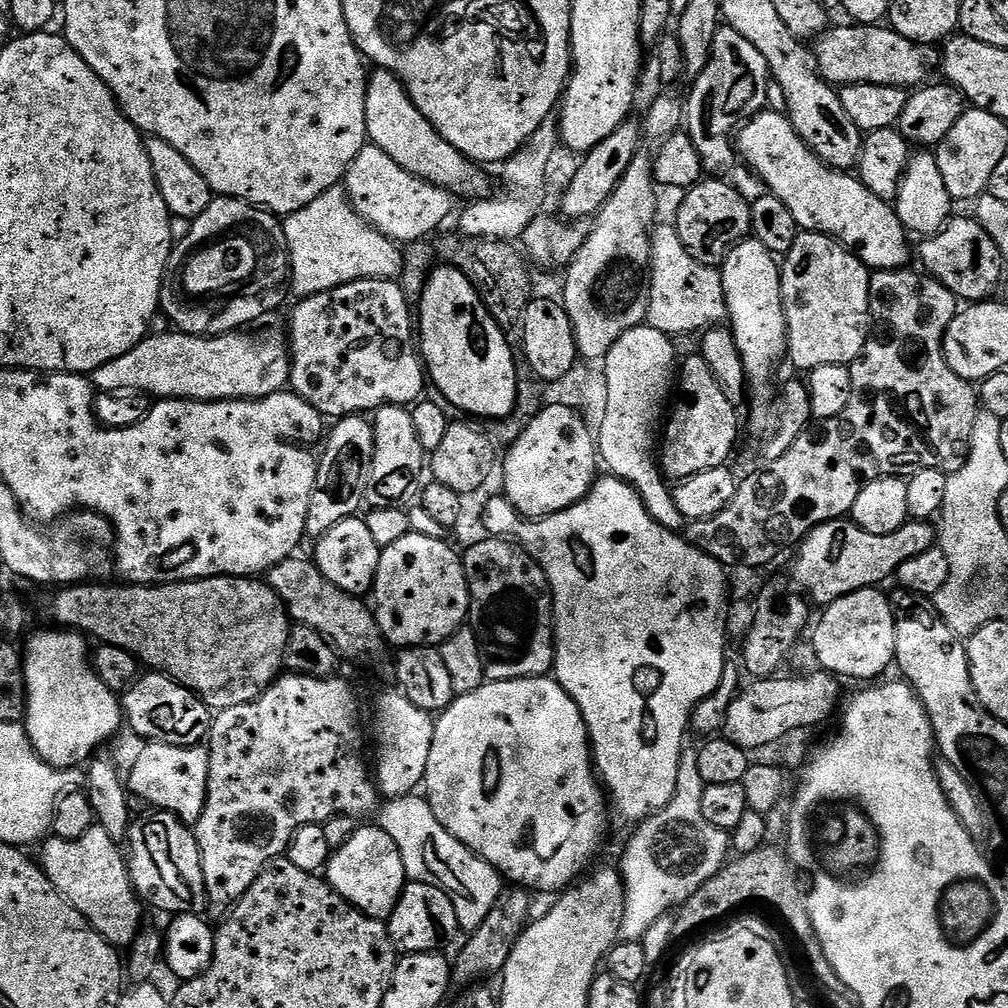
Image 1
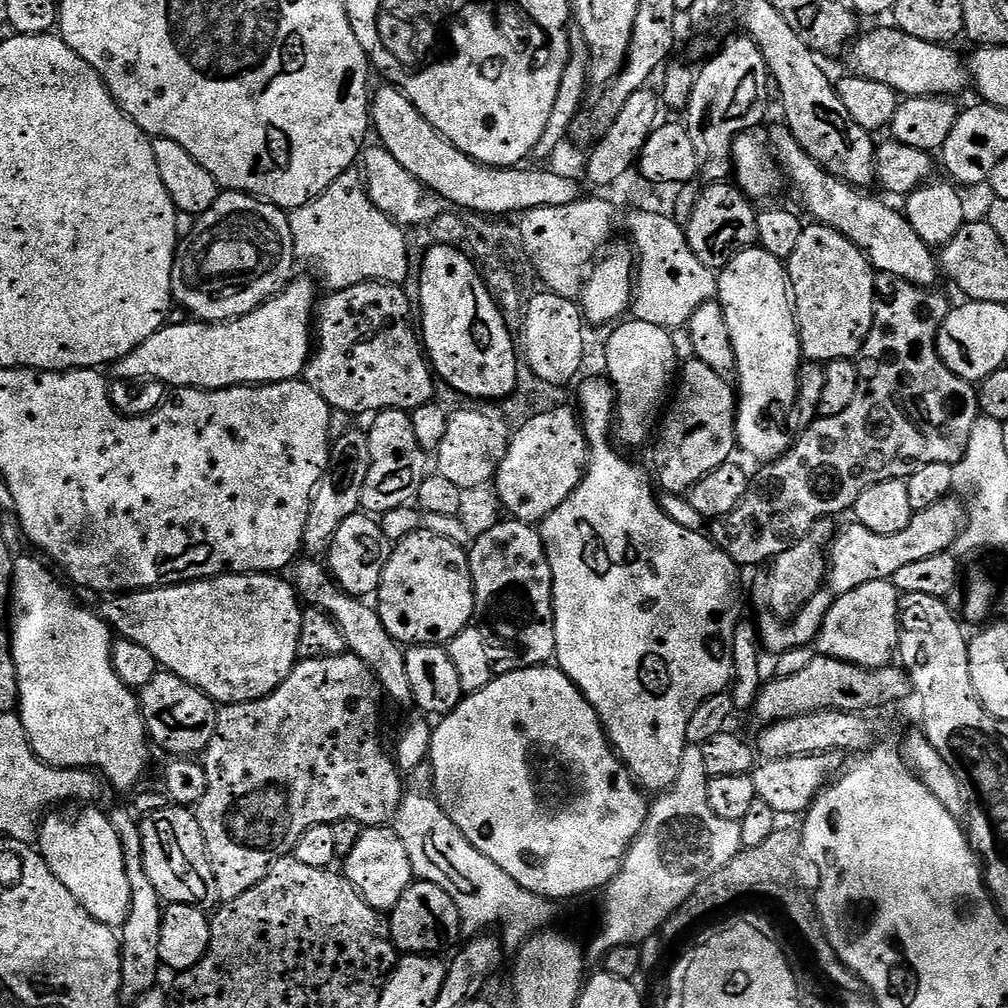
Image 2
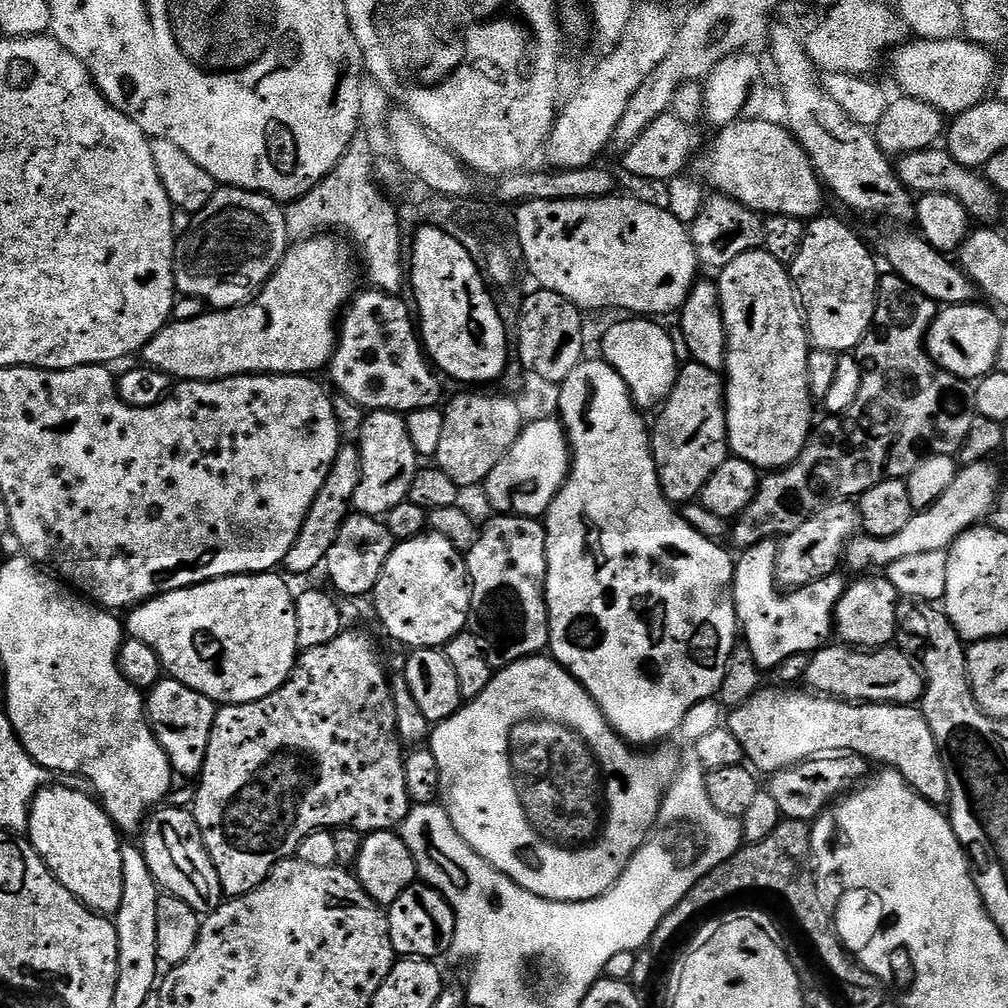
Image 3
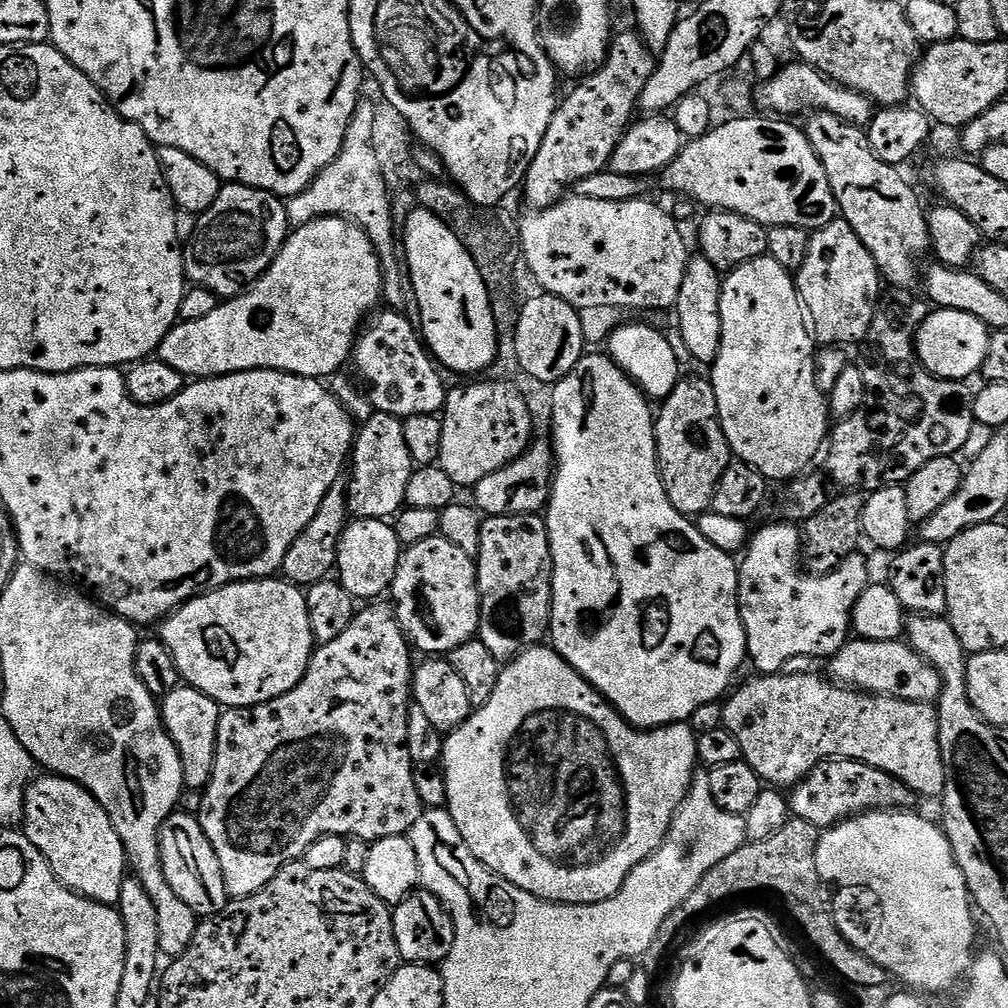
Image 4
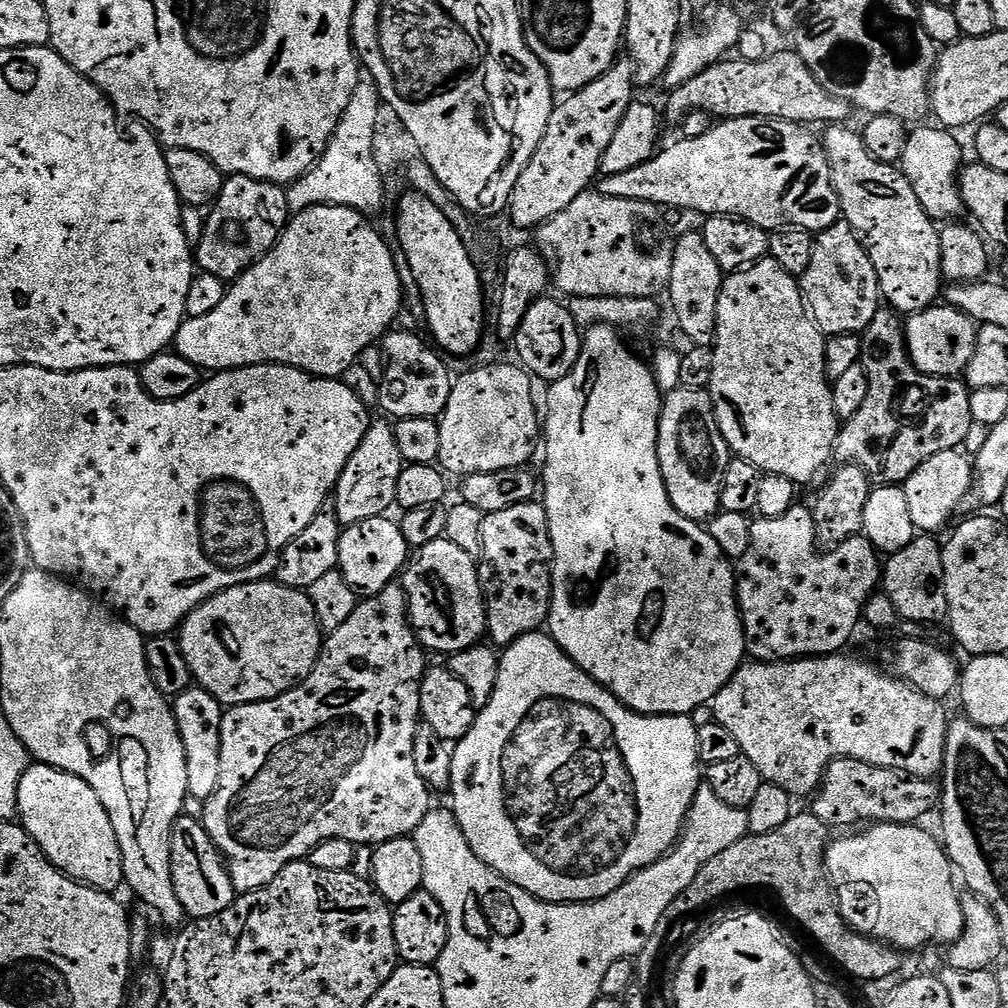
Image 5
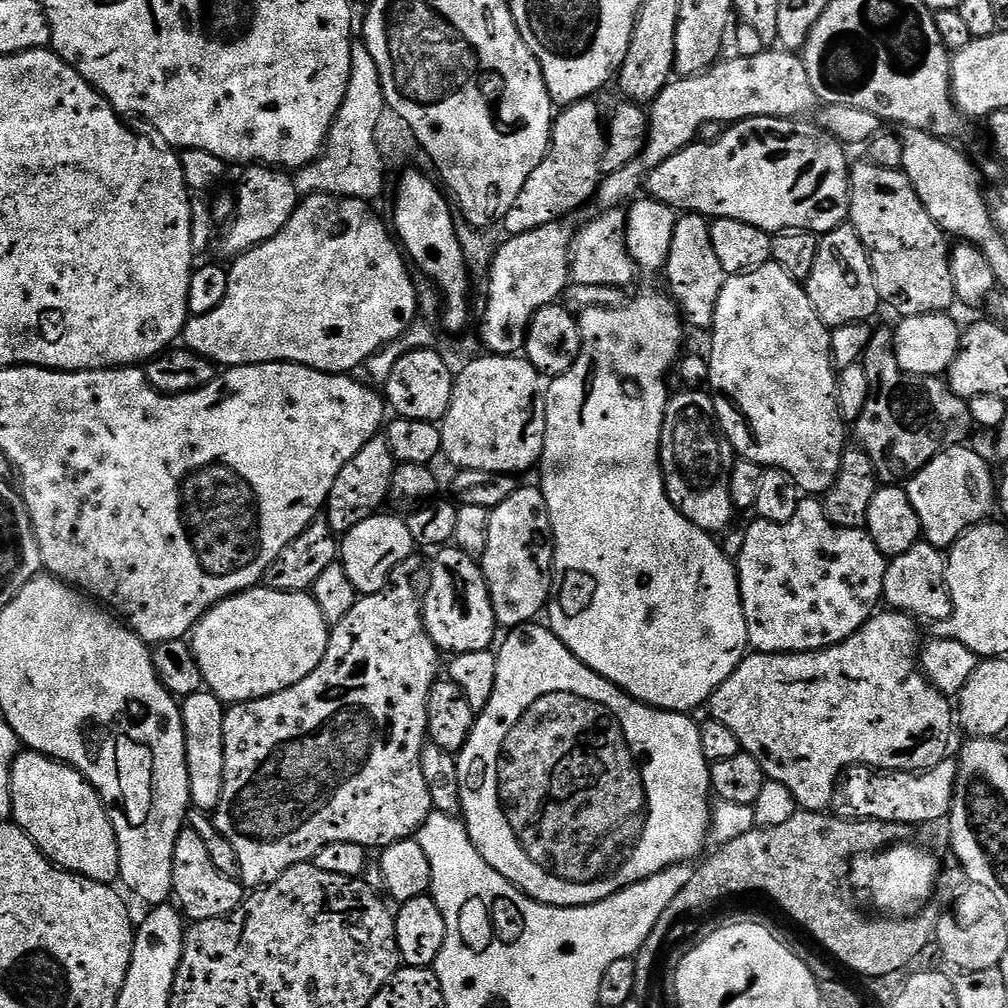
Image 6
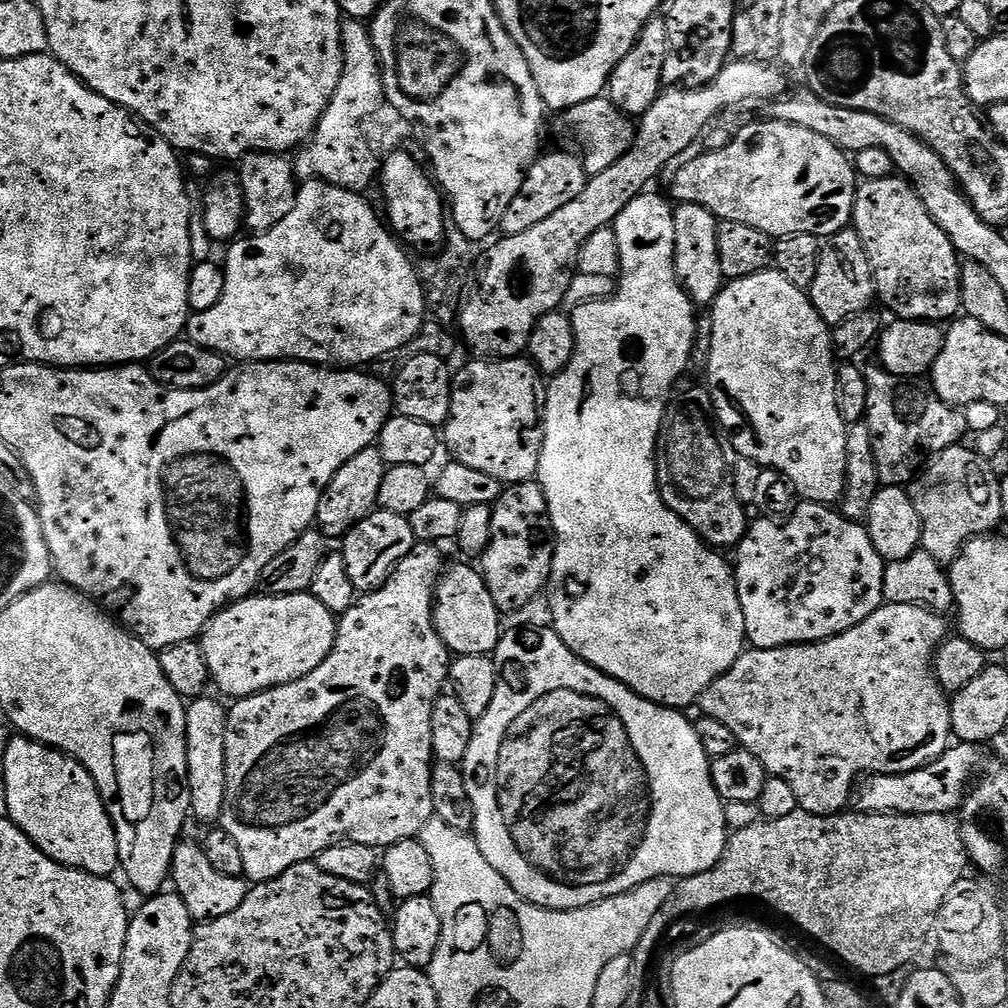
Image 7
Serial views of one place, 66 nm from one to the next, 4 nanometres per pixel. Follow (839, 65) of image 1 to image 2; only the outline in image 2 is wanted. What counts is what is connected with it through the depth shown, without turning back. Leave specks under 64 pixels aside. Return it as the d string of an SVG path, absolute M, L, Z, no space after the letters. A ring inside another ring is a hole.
M895 26L876 28L873 32L857 35L847 49L847 71L854 76L870 78L874 82L886 82L901 97L946 96L955 97L970 84L970 68L955 52L955 47L922 42L922 38L910 38L910 34Z

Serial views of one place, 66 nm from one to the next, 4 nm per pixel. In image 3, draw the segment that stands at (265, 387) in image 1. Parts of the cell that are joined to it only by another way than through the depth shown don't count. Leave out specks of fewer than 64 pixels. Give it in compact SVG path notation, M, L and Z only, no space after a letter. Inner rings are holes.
M321 234L293 243L276 273L250 303L237 308L208 310L205 316L196 316L193 320L170 322L144 347L143 363L164 372L176 382L225 380L231 376L257 374L303 376L316 374L319 368L327 369L338 343L338 321L342 309L357 291L352 256L336 240L339 239L335 235Z

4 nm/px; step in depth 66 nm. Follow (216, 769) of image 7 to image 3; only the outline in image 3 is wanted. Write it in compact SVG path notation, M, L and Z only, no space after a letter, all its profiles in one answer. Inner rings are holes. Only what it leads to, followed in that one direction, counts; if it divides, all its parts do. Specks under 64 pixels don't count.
M165 678L147 693L146 707L152 733L158 738L162 750L166 750L173 773L177 777L199 777L210 750L210 734L214 730L218 705L210 698L198 694L198 690L190 690L190 686L182 682Z

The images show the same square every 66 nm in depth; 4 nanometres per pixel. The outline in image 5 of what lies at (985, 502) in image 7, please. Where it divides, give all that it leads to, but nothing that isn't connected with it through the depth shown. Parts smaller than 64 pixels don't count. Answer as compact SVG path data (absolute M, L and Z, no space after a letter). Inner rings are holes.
M946 450L942 454L934 454L934 458L922 462L914 474L904 481L902 487L906 494L906 503L910 505L910 519L914 521L914 526L924 534L940 534L940 531L952 520L952 515L960 508L960 503L969 499L972 490L972 478L974 475L974 464L963 451Z

